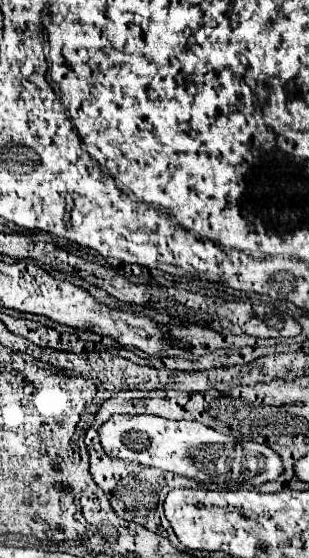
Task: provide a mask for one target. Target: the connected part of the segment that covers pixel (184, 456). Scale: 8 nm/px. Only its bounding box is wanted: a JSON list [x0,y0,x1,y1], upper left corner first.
[99,415,283,489]

